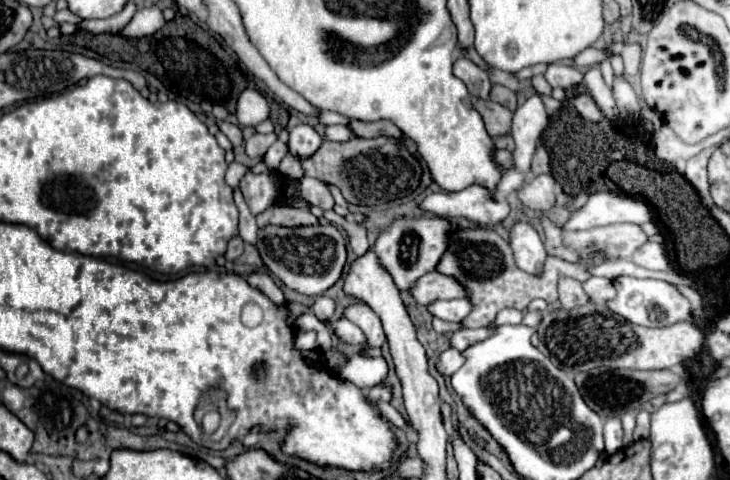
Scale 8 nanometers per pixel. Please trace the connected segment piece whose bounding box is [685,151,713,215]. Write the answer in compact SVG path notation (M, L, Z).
M701 151L699 155L695 155L695 157L691 157L689 161L687 161L687 167L685 167L685 175L687 175L687 179L691 181L691 185L699 191L699 195L701 195L701 201L703 201L703 205L711 211L711 215L713 215L713 201L711 201L711 197L709 197L709 193L707 193L707 159L709 159L709 155L711 155L711 151Z

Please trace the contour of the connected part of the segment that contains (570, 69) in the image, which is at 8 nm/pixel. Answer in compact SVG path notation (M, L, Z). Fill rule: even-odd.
M551 63L551 65L547 65L545 79L549 81L551 87L569 89L583 81L583 73L577 67L567 65L567 63Z

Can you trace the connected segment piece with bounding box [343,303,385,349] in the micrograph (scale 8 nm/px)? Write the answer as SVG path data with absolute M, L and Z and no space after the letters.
M355 303L345 307L343 317L353 321L363 333L365 333L365 349L371 347L381 347L385 343L385 333L383 333L383 325L381 319L375 315L375 311L365 305L365 303Z

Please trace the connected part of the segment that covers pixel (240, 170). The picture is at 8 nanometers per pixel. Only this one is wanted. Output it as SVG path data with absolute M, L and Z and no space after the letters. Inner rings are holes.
M233 161L231 165L229 165L229 169L227 169L227 175L225 175L225 181L231 185L231 187L237 187L239 185L239 179L243 177L243 173L247 173L249 169L245 167L245 165L241 165L241 163L237 163L237 161Z

